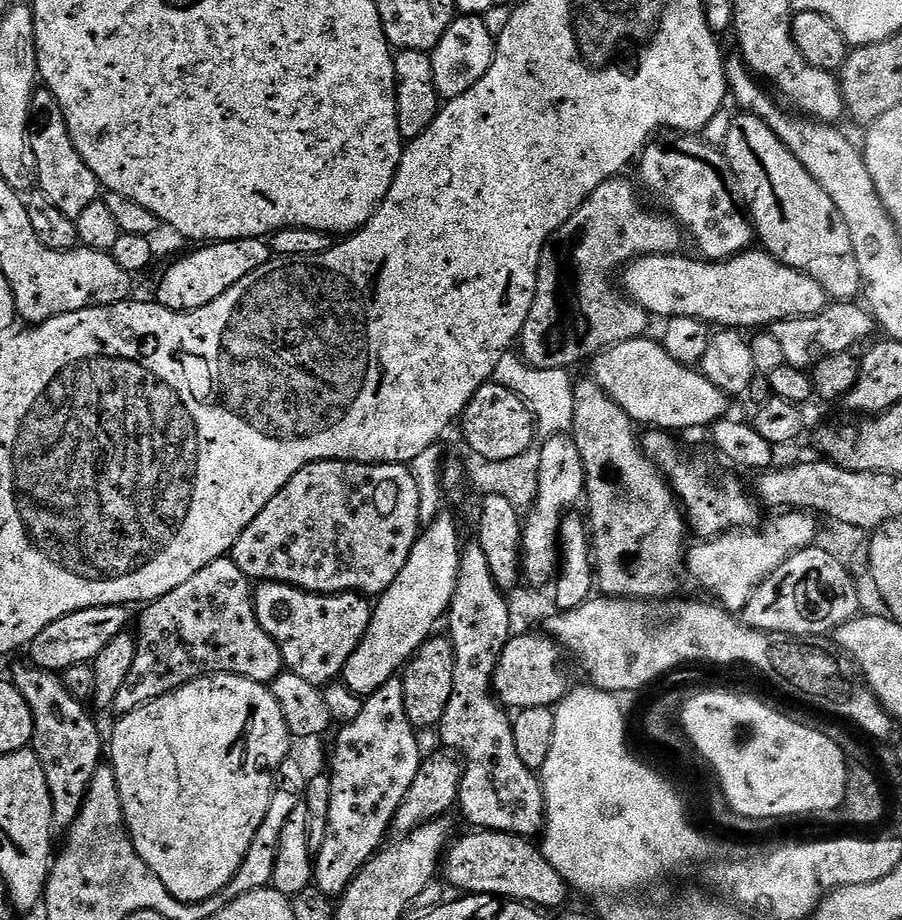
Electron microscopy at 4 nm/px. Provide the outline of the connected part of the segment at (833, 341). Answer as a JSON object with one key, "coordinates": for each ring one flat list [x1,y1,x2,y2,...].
{"coordinates":[[832,302,815,315,780,320,778,323,772,324,770,334,777,349,780,348,784,356,783,361,793,368,802,370,809,365,809,352,816,352,815,355,818,356,846,352,854,348,855,342,868,337,872,330,874,331,872,317,861,305,854,304]]}

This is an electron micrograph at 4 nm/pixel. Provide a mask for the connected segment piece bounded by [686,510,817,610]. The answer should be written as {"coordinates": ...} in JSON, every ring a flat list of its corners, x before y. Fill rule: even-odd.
{"coordinates":[[788,510,783,514,772,514,761,526,760,532,755,532,755,527,752,526,733,528,719,536,696,542,700,544,693,548,691,545,686,552,688,572,694,583,701,584,713,596,713,601,719,602,728,610,743,609,748,595,777,564,792,553,813,547,817,543,816,520,817,517,807,511]]}

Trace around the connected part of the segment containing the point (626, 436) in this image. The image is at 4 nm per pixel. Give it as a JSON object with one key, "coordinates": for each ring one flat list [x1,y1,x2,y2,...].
{"coordinates":[[577,381,573,385,571,416,570,442,580,468,580,498,587,518,584,526,589,534,589,553,595,570,594,584,599,588,597,591,606,596,632,600,664,600,671,597,676,592,676,576,672,567,679,556,681,559,686,548,684,536,680,533,682,516,672,490,655,465,640,451,637,439,636,442,633,439,634,426,629,416,605,395,595,381]]}

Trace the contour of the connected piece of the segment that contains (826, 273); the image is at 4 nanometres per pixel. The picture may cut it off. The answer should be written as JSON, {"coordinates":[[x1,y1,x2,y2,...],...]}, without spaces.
{"coordinates":[[751,114,739,115,728,124,728,133,724,136,724,152,728,155,728,164,732,167,737,182,740,183,738,200,746,209,747,219,754,229,758,244,760,240,759,247,769,252,775,260,782,260,794,270,805,272,825,290,832,290,840,280,840,256,836,253,836,232,831,224,831,220,834,220,831,202,800,165,797,157,781,144,764,121]]}

